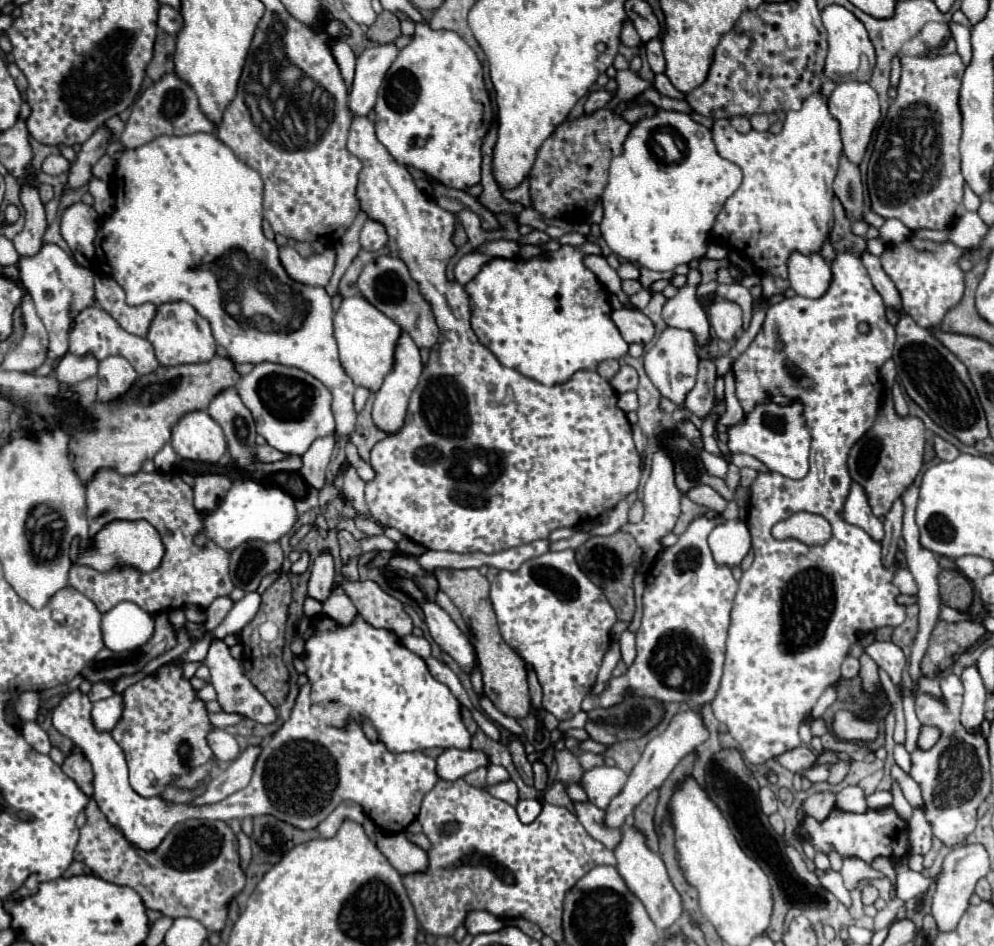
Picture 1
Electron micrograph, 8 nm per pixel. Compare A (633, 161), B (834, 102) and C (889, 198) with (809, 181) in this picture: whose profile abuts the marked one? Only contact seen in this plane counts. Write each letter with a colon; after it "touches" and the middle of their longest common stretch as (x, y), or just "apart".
A: touches (739, 185)
B: touches (838, 126)
C: apart

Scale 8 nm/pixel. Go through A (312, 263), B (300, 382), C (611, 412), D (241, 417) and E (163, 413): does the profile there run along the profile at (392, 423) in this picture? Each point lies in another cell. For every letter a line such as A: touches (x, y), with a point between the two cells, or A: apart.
A: apart
B: apart
C: touches (407, 405)
D: apart
E: apart

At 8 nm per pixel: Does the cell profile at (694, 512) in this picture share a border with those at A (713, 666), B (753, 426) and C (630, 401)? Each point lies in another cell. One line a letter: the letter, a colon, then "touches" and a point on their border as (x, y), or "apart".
A: touches (698, 518)
B: apart
C: apart

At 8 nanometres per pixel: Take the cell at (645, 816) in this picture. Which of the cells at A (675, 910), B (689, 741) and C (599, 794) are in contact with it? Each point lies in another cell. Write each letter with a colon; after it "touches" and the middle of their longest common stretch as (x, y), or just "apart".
A: touches (645, 839)
B: touches (644, 798)
C: apart

